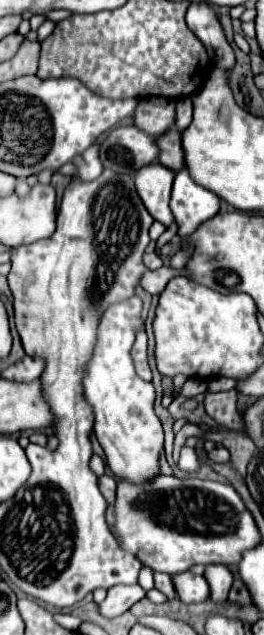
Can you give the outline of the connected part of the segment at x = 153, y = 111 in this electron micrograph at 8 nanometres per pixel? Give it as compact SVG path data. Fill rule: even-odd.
M147 97L141 99L135 107L133 125L147 135L159 137L175 123L175 99L165 97Z

